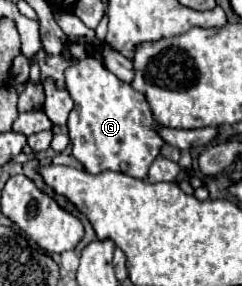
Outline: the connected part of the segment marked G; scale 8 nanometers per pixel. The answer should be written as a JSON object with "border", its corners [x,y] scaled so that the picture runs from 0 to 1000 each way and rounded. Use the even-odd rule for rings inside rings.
{"border":[[[351,203],[351,210],[293,224],[269,245],[269,301],[310,364],[285,399],[285,420],[277,420],[285,483],[302,503],[302,545],[376,608],[467,594],[467,601],[500,601],[500,608],[525,608],[550,622],[607,622],[616,573],[657,545],[674,490],[657,483],[657,469],[640,469],[640,441],[657,441],[657,434],[640,427],[640,413],[624,413],[624,385],[616,385],[591,329],[550,315],[541,294],[517,294],[508,280],[492,280],[393,203]]]}

